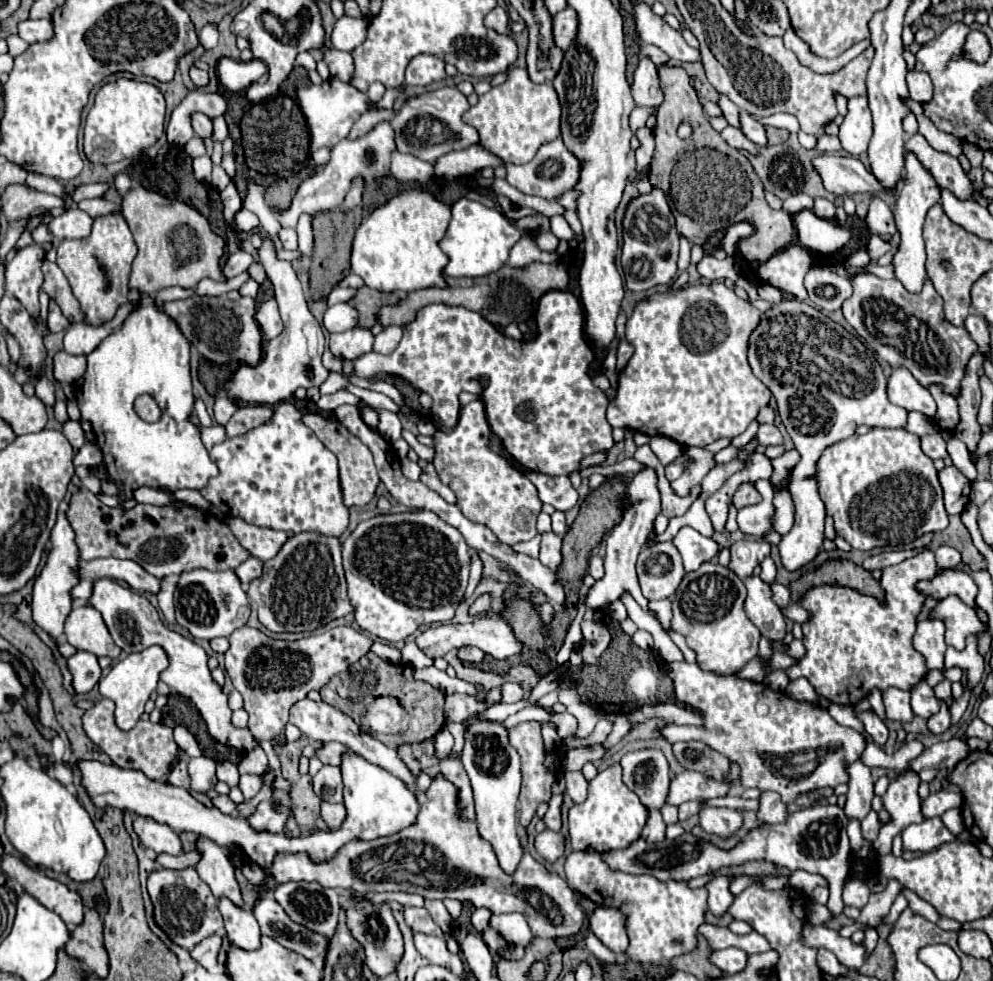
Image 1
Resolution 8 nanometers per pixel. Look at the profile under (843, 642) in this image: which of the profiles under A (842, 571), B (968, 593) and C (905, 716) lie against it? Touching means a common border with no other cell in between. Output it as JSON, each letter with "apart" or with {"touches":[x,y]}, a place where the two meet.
{"A":{"touches":[849,589]},"B":{"touches":[925,580]},"C":{"touches":[896,688]}}

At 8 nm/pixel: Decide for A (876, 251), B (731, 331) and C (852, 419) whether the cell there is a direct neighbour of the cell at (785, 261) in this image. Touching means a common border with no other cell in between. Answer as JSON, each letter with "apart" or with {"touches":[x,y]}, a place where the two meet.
{"A":"apart","B":"apart","C":{"touches":[796,298]}}

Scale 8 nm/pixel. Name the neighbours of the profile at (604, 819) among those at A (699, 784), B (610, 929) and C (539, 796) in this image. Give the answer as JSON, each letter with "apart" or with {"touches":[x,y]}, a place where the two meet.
{"A":"apart","B":"apart","C":"apart"}

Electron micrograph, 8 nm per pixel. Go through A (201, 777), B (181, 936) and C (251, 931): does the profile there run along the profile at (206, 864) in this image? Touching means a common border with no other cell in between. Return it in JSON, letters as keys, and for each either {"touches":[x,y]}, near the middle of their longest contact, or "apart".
{"A":"apart","B":{"touches":[205,883]},"C":{"touches":[231,901]}}

